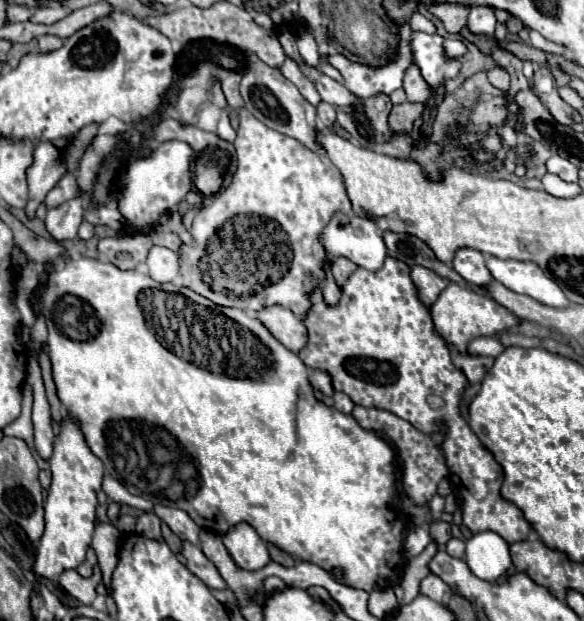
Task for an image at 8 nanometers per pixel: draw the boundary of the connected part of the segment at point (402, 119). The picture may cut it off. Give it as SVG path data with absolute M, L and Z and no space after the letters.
M402 102L396 104L390 112L390 128L398 136L408 136L412 132L412 126L416 122L416 116L420 116L424 110L424 104L414 102Z

